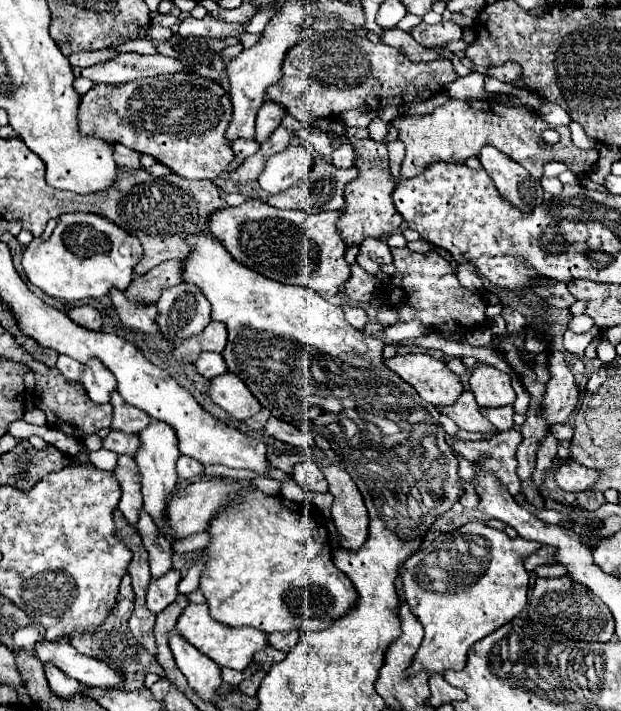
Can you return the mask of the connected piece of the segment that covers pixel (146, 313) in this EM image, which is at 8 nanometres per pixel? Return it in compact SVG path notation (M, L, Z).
M112 289L110 299L118 311L118 317L124 325L134 327L142 333L156 333L156 305L154 303L134 303L126 297L124 289Z

